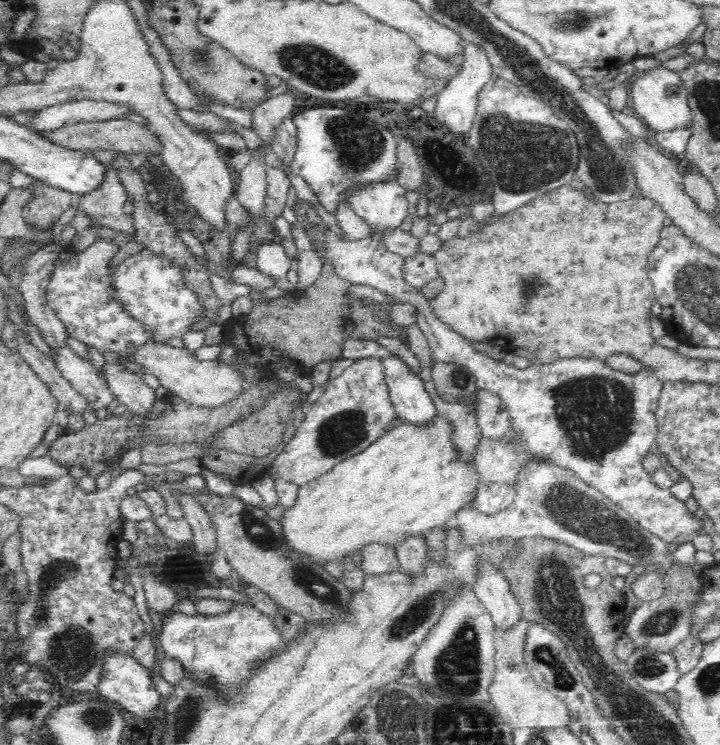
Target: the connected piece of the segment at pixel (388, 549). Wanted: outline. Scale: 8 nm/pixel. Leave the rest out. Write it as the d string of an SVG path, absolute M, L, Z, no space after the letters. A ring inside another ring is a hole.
M371 542L360 550L361 569L368 574L384 574L399 568L399 560L394 545Z

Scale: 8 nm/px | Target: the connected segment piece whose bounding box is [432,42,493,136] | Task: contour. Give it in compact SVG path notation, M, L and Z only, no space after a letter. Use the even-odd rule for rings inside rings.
M466 42L463 52L464 62L460 74L449 79L447 88L437 96L437 105L432 116L437 122L448 128L454 136L468 135L473 128L477 114L477 98L482 87L490 80L493 72L492 63L482 45L474 42Z

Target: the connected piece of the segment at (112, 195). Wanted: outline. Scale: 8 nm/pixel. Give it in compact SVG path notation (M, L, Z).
M106 166L106 178L104 184L92 193L77 199L78 210L86 214L92 221L92 224L98 224L98 227L110 228L116 232L129 232L124 234L126 238L132 238L136 232L132 216L128 217L124 213L124 202L127 200L127 194L121 185L111 166Z

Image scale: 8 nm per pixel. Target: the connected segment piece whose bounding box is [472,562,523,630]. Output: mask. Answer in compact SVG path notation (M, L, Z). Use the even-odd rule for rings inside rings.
M487 562L480 566L480 578L472 591L491 614L498 630L510 630L522 620L522 606L509 589L507 578Z

